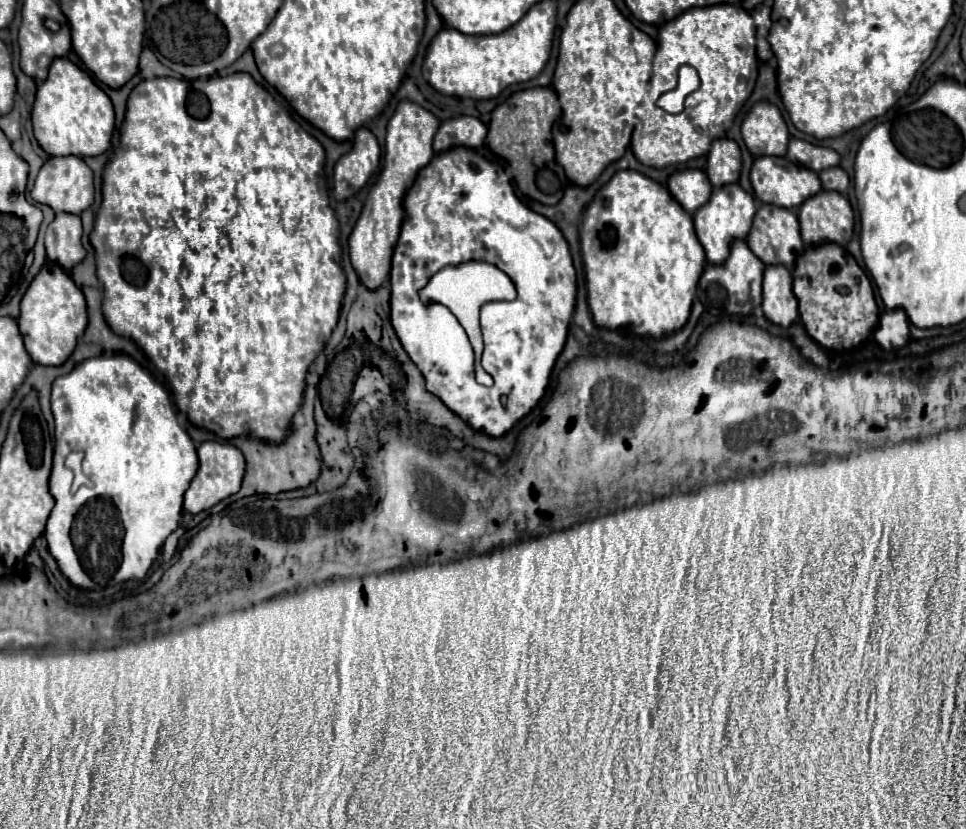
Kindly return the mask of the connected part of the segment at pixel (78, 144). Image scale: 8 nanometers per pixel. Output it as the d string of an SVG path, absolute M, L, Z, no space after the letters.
M65 57L53 59L49 77L37 89L31 119L35 139L51 157L97 157L109 149L115 129L115 113L109 97L83 69Z

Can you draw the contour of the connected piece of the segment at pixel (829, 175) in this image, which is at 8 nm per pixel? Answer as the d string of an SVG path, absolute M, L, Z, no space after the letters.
M841 167L835 169L825 169L823 173L819 173L821 185L825 191L837 191L837 193L845 193L849 187L849 177Z

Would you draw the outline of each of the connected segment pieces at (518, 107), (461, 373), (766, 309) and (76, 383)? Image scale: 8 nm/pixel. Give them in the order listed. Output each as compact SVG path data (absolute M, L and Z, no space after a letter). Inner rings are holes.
M535 87L535 89L525 89L515 95L511 95L503 105L499 105L491 113L489 121L489 133L487 133L487 145L493 153L499 157L507 159L507 163L515 171L517 187L523 195L543 203L543 205L553 205L561 199L561 185L557 185L555 193L543 193L535 179L537 171L545 167L545 163L553 159L553 143L551 143L551 127L553 121L561 117L561 107L557 101L557 93L551 87Z
M451 149L447 153L439 153L431 159L431 163L417 177L417 185L407 191L405 197L407 217L401 227L399 243L393 253L393 269L391 269L391 323L395 333L411 357L411 361L419 367L427 381L427 391L437 395L455 415L459 415L471 429L477 429L489 437L505 435L521 417L525 417L545 395L555 359L559 357L565 339L567 327L576 304L576 271L573 269L571 253L561 231L543 215L527 209L513 193L511 181L505 171L477 155L473 149ZM489 233L513 233L523 243L505 243L505 241L489 241ZM459 261L489 261L503 269L511 281L517 285L519 299L515 301L495 301L481 307L481 329L483 329L483 369L495 379L493 387L479 385L475 381L474 352L466 332L441 304L425 305L419 295L419 289L445 265L457 265Z
M783 265L765 267L763 277L763 313L771 323L789 327L797 317L797 297L793 295L793 277Z
M99 355L85 359L71 373L53 381L51 411L55 417L55 453L49 491L55 499L55 507L45 527L49 553L61 573L81 589L95 591L129 579L141 581L157 559L165 539L179 527L183 493L199 467L195 443L179 427L167 389L127 355ZM75 449L85 453L83 473L89 475L93 487L71 493L73 477L65 467L65 457Z

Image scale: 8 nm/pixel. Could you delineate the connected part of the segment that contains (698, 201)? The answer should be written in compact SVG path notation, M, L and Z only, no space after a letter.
M685 169L679 173L673 173L667 183L669 193L687 209L687 213L695 213L701 205L705 205L711 197L711 183L707 181L707 175L699 169Z

